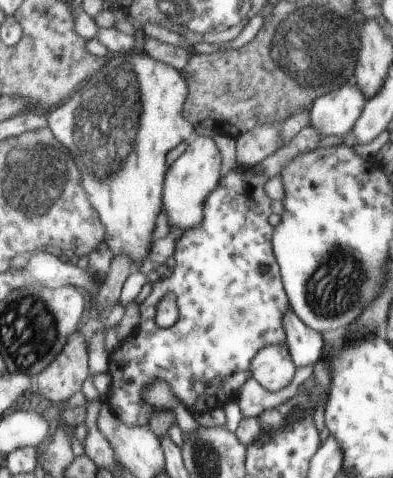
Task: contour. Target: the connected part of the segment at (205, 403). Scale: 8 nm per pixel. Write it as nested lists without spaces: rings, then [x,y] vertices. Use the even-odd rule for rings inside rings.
[[[240,165],[233,168],[233,170],[229,171],[225,176],[221,176],[220,187],[209,196],[207,204],[205,204],[204,223],[201,224],[199,228],[193,228],[191,232],[185,232],[181,238],[176,240],[174,259],[177,262],[177,265],[173,268],[171,276],[167,276],[167,278],[153,283],[151,294],[145,298],[145,301],[140,306],[141,321],[139,322],[139,325],[125,338],[121,346],[115,349],[110,356],[110,371],[108,371],[108,373],[111,376],[112,383],[109,392],[107,393],[108,400],[106,403],[110,410],[119,418],[121,424],[124,424],[125,426],[148,426],[152,413],[157,412],[157,410],[153,409],[141,399],[141,392],[147,384],[158,379],[165,380],[171,386],[177,399],[187,409],[193,412],[193,414],[215,409],[215,406],[223,406],[223,404],[229,402],[229,400],[237,394],[239,388],[241,389],[246,381],[252,377],[252,360],[263,350],[263,348],[281,343],[284,345],[287,344],[287,336],[284,331],[284,321],[282,320],[282,316],[283,313],[287,314],[291,302],[288,300],[287,290],[284,288],[283,277],[280,275],[280,265],[276,261],[276,255],[272,248],[274,227],[271,226],[267,219],[272,213],[270,208],[272,200],[264,191],[267,179],[268,178],[266,178],[263,173],[259,174],[256,172],[255,168],[244,168]],[[263,264],[270,267],[267,274],[263,274],[260,271],[260,267],[263,266]],[[170,292],[174,293],[176,296],[179,318],[170,328],[161,328],[157,326],[155,322],[157,304]]]

